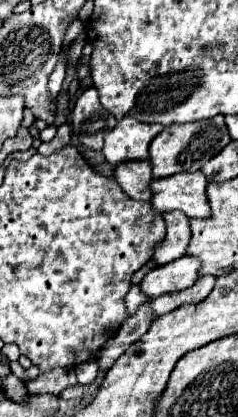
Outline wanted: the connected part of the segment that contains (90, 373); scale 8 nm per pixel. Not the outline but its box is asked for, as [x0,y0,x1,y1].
[75,360,99,384]

